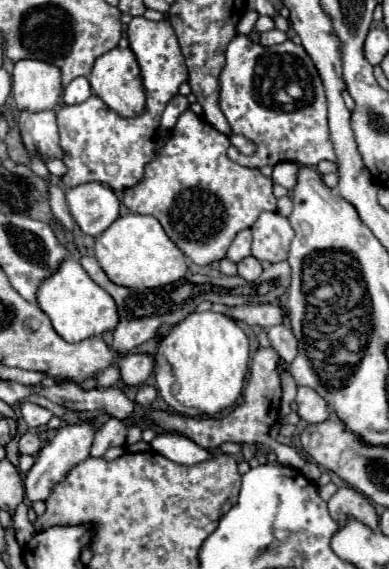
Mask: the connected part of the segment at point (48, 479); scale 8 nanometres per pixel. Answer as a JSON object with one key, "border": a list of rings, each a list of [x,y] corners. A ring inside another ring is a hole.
{"border":[[[82,422],[78,426],[62,426],[60,430],[56,430],[54,438],[50,442],[46,442],[42,446],[42,450],[38,452],[38,456],[34,458],[34,466],[28,470],[26,478],[24,478],[24,488],[26,488],[26,498],[30,502],[36,502],[36,500],[46,500],[52,486],[60,480],[64,480],[66,472],[76,466],[78,462],[86,460],[90,456],[90,448],[92,448],[92,440],[94,440],[94,434],[96,434],[96,428],[94,428],[94,422]]]}

